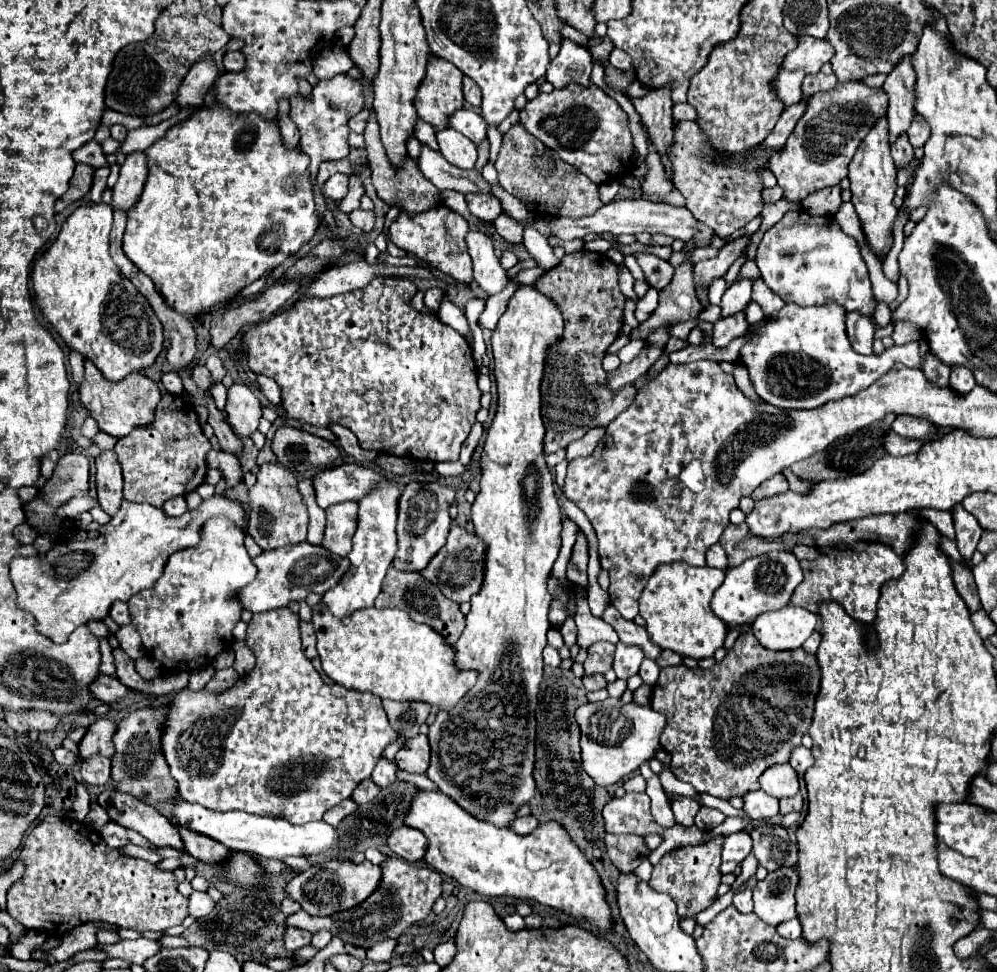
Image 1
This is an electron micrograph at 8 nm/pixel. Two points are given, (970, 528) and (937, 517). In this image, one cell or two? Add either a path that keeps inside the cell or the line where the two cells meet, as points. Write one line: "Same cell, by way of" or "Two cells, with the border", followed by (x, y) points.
Two cells, with the border (950, 511), (950, 517), (952, 517), (953, 519), (954, 529), (956, 532), (955, 541)

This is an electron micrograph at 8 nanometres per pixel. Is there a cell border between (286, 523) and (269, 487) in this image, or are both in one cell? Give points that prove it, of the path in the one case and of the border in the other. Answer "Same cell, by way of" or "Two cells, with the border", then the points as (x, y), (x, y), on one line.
Same cell, by way of (274, 508)

